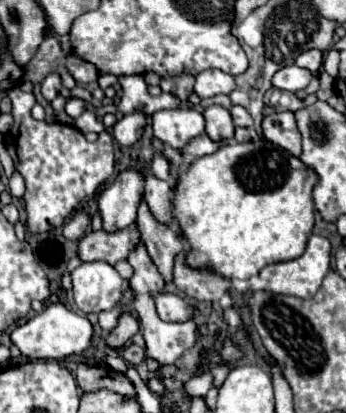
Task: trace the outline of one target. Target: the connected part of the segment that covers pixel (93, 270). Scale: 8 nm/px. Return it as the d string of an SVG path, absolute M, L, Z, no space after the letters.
M86 262L72 272L74 302L84 314L112 310L122 296L122 278L106 262Z

